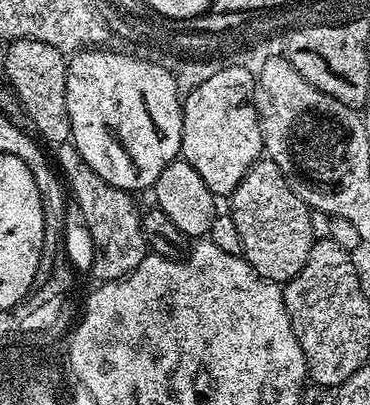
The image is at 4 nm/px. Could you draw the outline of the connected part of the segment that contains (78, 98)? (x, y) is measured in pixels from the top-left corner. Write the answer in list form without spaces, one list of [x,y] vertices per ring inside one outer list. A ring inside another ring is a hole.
[[[91,48],[79,50],[66,63],[66,95],[68,96],[68,116],[70,117],[70,136],[72,145],[78,149],[80,156],[96,172],[96,176],[103,178],[108,184],[127,192],[139,192],[138,190],[149,191],[155,180],[164,172],[168,163],[179,157],[182,149],[182,103],[183,99],[178,98],[178,82],[173,78],[171,71],[154,63],[145,62],[144,59],[132,55],[110,50],[111,48]]]

